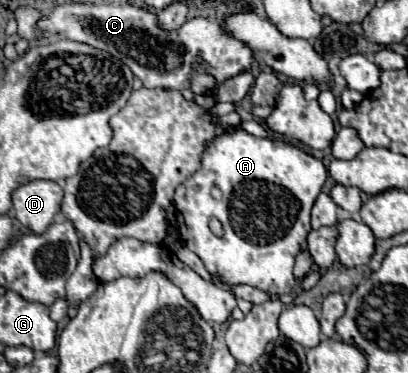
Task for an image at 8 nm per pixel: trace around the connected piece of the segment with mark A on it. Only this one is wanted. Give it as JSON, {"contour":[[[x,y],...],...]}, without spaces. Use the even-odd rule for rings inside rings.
{"contour":[[[234,130],[230,134],[218,136],[210,148],[204,152],[200,170],[186,182],[176,188],[174,206],[176,206],[176,224],[180,240],[198,254],[204,262],[206,270],[236,286],[236,284],[250,284],[270,294],[288,294],[292,292],[294,276],[292,268],[296,256],[302,248],[306,248],[306,236],[312,230],[310,226],[310,210],[326,182],[326,168],[322,160],[306,154],[294,144],[284,140],[270,140],[270,138],[256,138],[244,130]],[[218,218],[222,224],[224,234],[218,238],[210,230],[210,220]]]}

